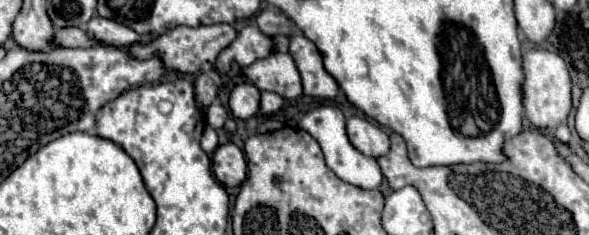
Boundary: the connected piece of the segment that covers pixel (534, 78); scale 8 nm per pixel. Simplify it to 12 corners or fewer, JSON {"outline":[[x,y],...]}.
{"outline":[[545,49],[523,55],[527,119],[555,129],[571,111],[565,61]]}

